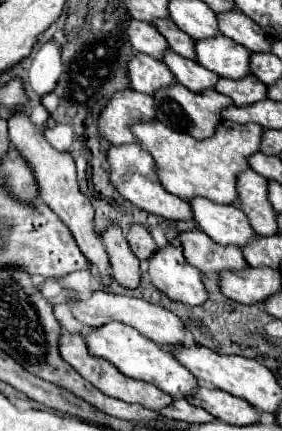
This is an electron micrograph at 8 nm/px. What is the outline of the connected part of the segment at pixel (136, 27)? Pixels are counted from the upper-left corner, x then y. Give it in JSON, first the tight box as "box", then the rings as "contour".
{"box":[121,18,169,60],"contour":[[[133,18],[123,20],[121,24],[129,36],[131,46],[137,52],[143,52],[143,54],[149,54],[149,56],[155,56],[161,60],[161,52],[165,52],[169,46],[165,46],[165,38],[153,28],[153,24],[139,22]]]}

